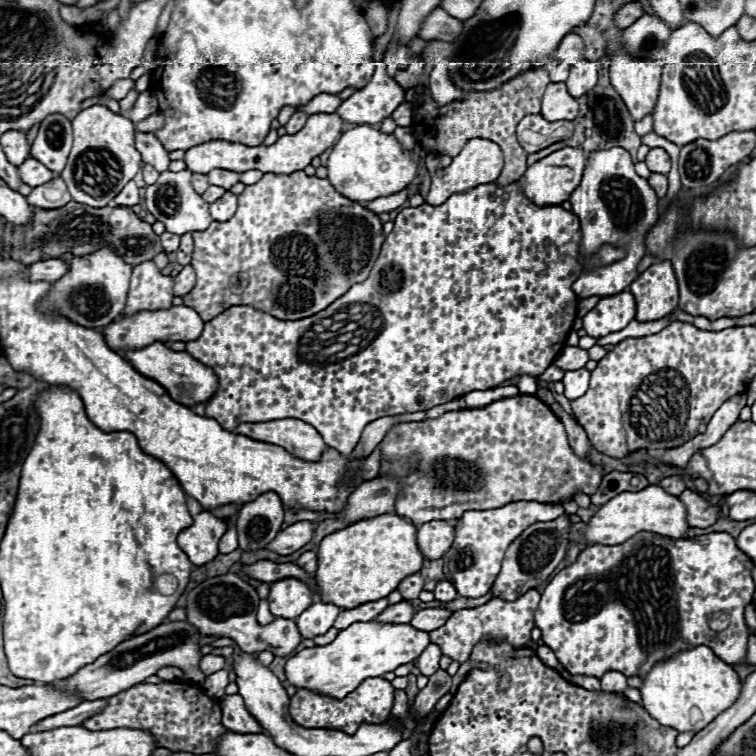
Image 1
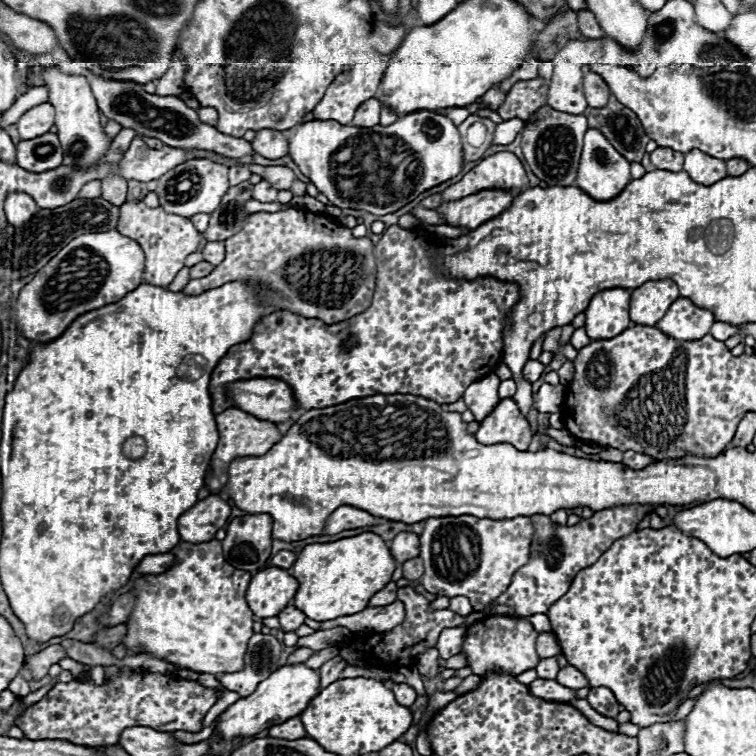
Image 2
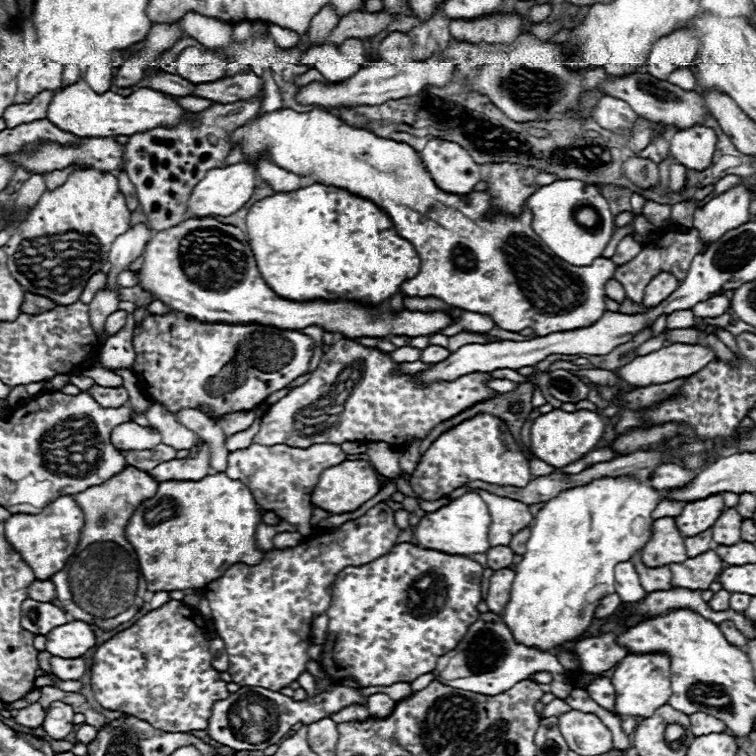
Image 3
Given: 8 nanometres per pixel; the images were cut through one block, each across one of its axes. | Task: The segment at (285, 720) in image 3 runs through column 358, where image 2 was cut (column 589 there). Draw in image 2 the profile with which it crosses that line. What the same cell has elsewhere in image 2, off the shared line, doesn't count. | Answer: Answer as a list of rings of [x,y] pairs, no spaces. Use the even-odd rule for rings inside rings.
[[[600,686],[600,688],[590,688],[590,694],[588,694],[586,700],[588,700],[590,706],[592,706],[596,712],[600,712],[602,716],[616,718],[618,712],[620,712],[618,700],[616,700],[614,694],[612,694],[608,688],[604,688],[604,686]]]

